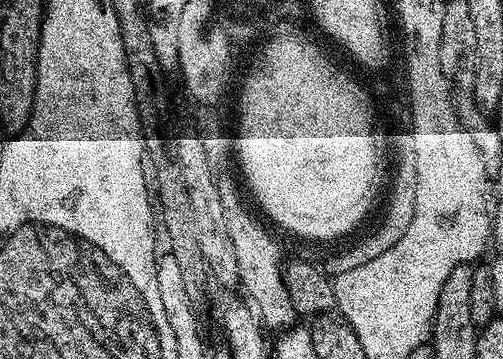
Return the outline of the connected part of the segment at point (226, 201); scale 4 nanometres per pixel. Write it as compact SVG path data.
M225 168L215 172L217 194L220 196L220 210L228 225L228 234L236 240L236 266L239 267L238 281L242 290L254 300L253 305L259 314L261 323L269 329L282 332L292 328L298 315L292 306L291 296L287 292L284 275L284 259L282 260L281 243L272 236L272 230L248 210L239 177L235 171Z

